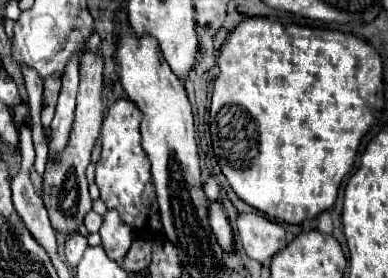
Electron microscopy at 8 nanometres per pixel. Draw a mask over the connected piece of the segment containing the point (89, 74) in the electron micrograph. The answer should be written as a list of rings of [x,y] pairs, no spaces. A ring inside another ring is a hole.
[[[88,49],[88,61],[84,61],[84,69],[80,69],[80,85],[78,85],[78,97],[76,97],[76,117],[70,133],[70,143],[64,149],[64,153],[58,157],[56,165],[48,163],[44,173],[44,191],[42,199],[48,209],[52,227],[62,233],[78,231],[78,225],[84,221],[84,215],[92,209],[92,199],[88,195],[88,183],[86,183],[86,167],[90,163],[92,147],[100,135],[100,125],[104,119],[104,107],[102,107],[102,69],[104,61],[102,55]]]

